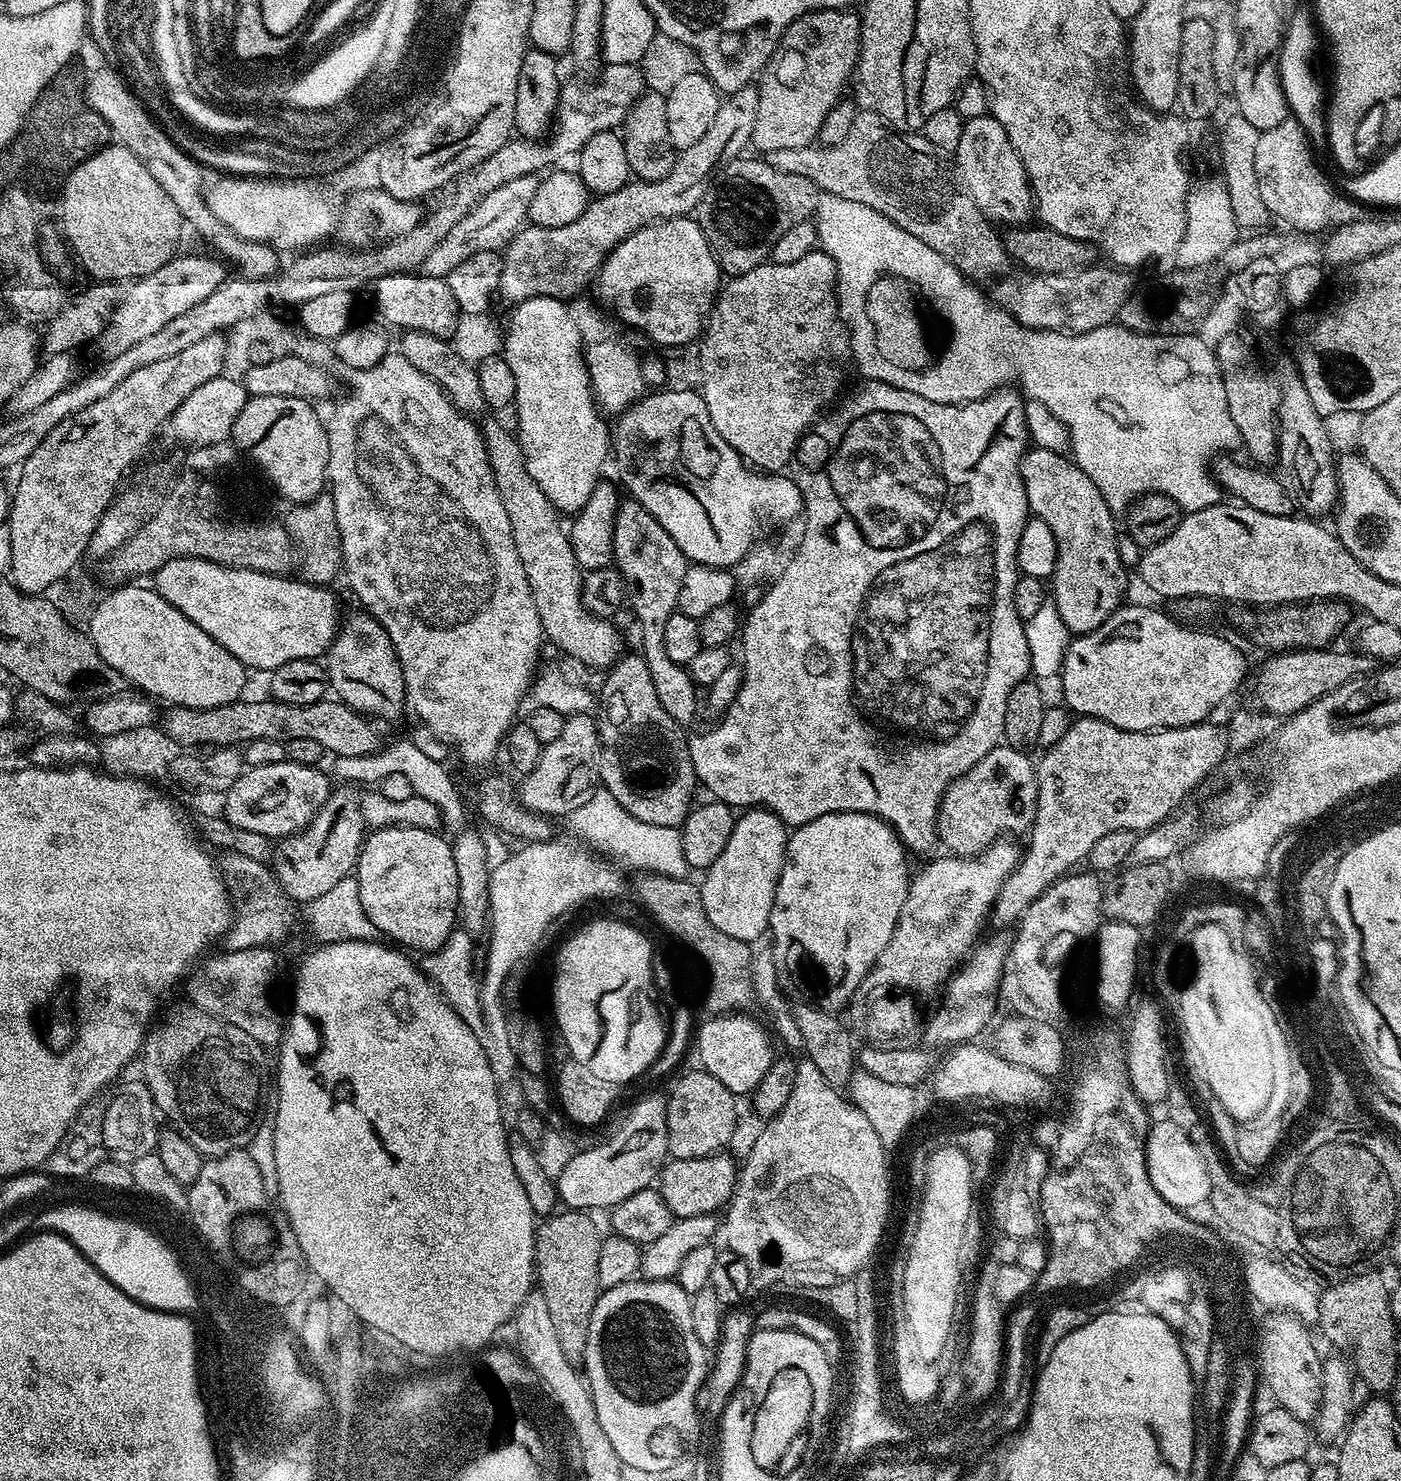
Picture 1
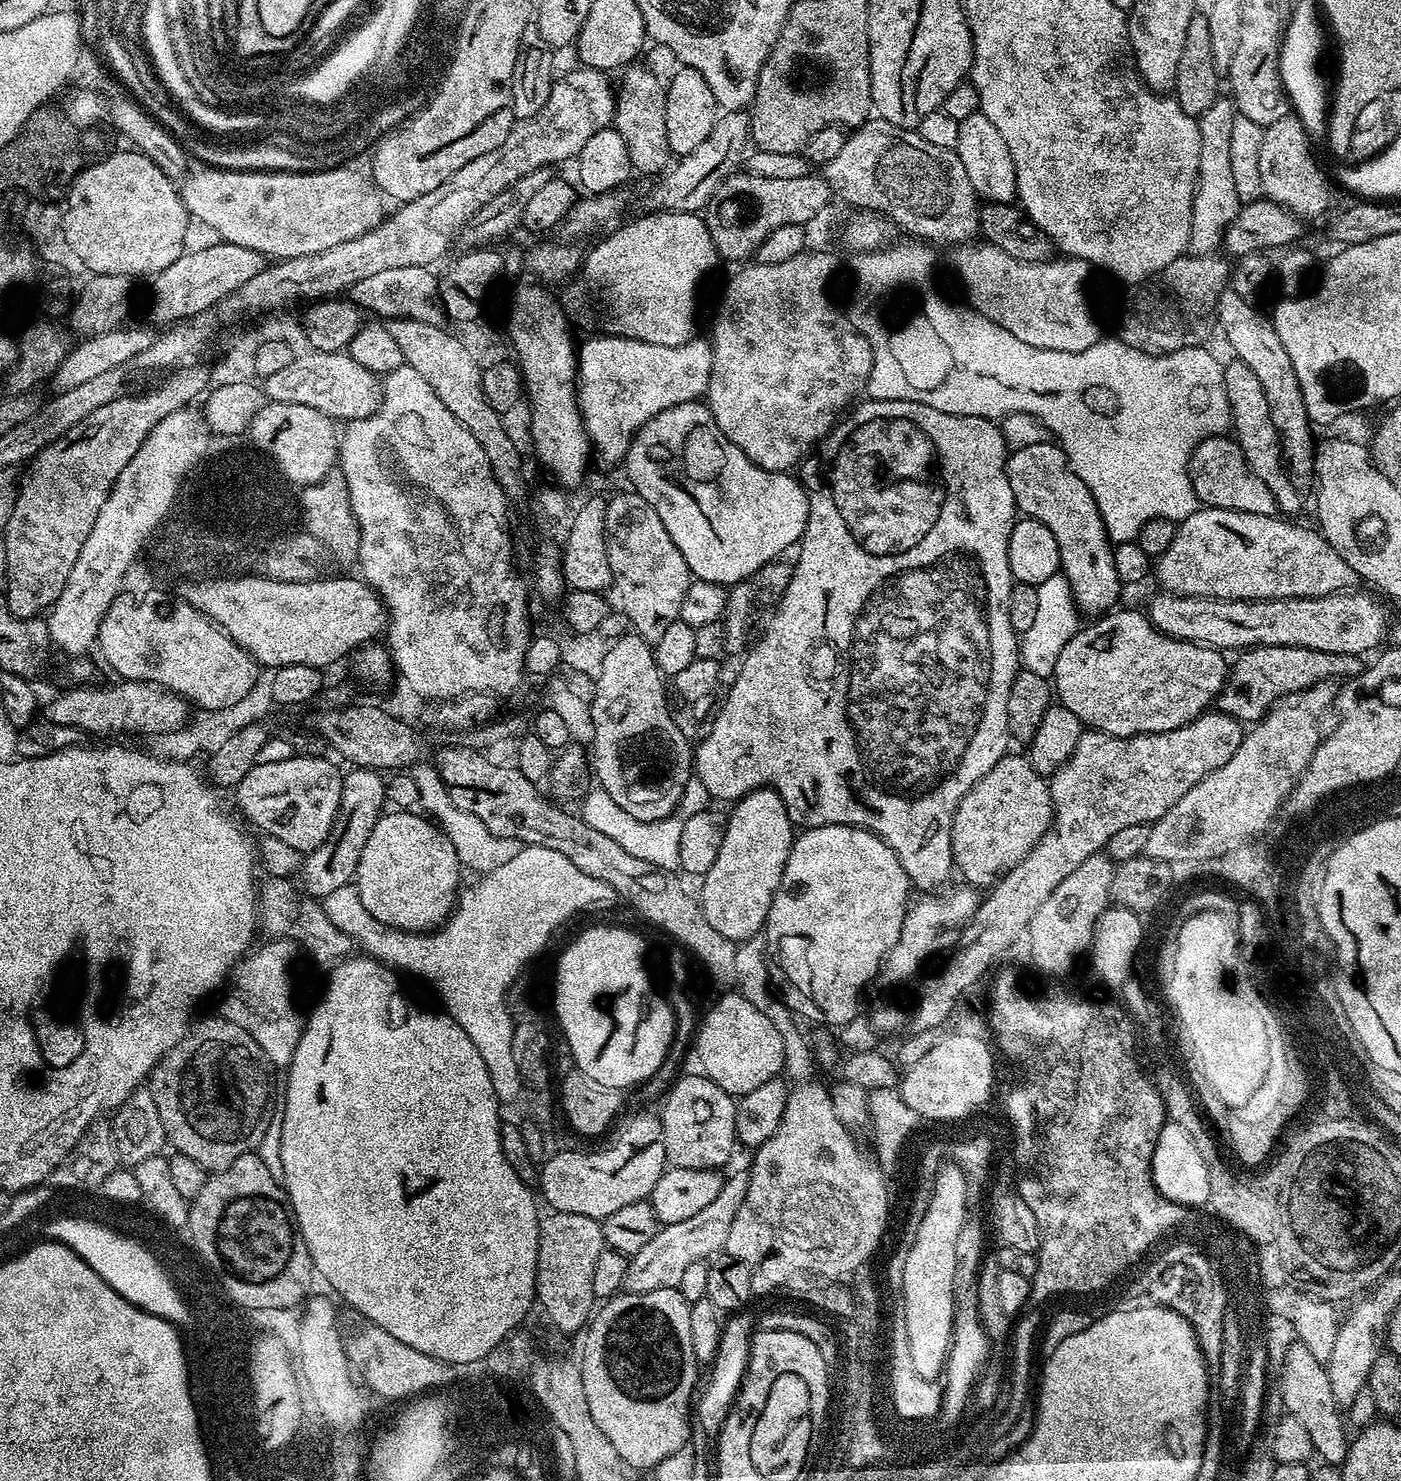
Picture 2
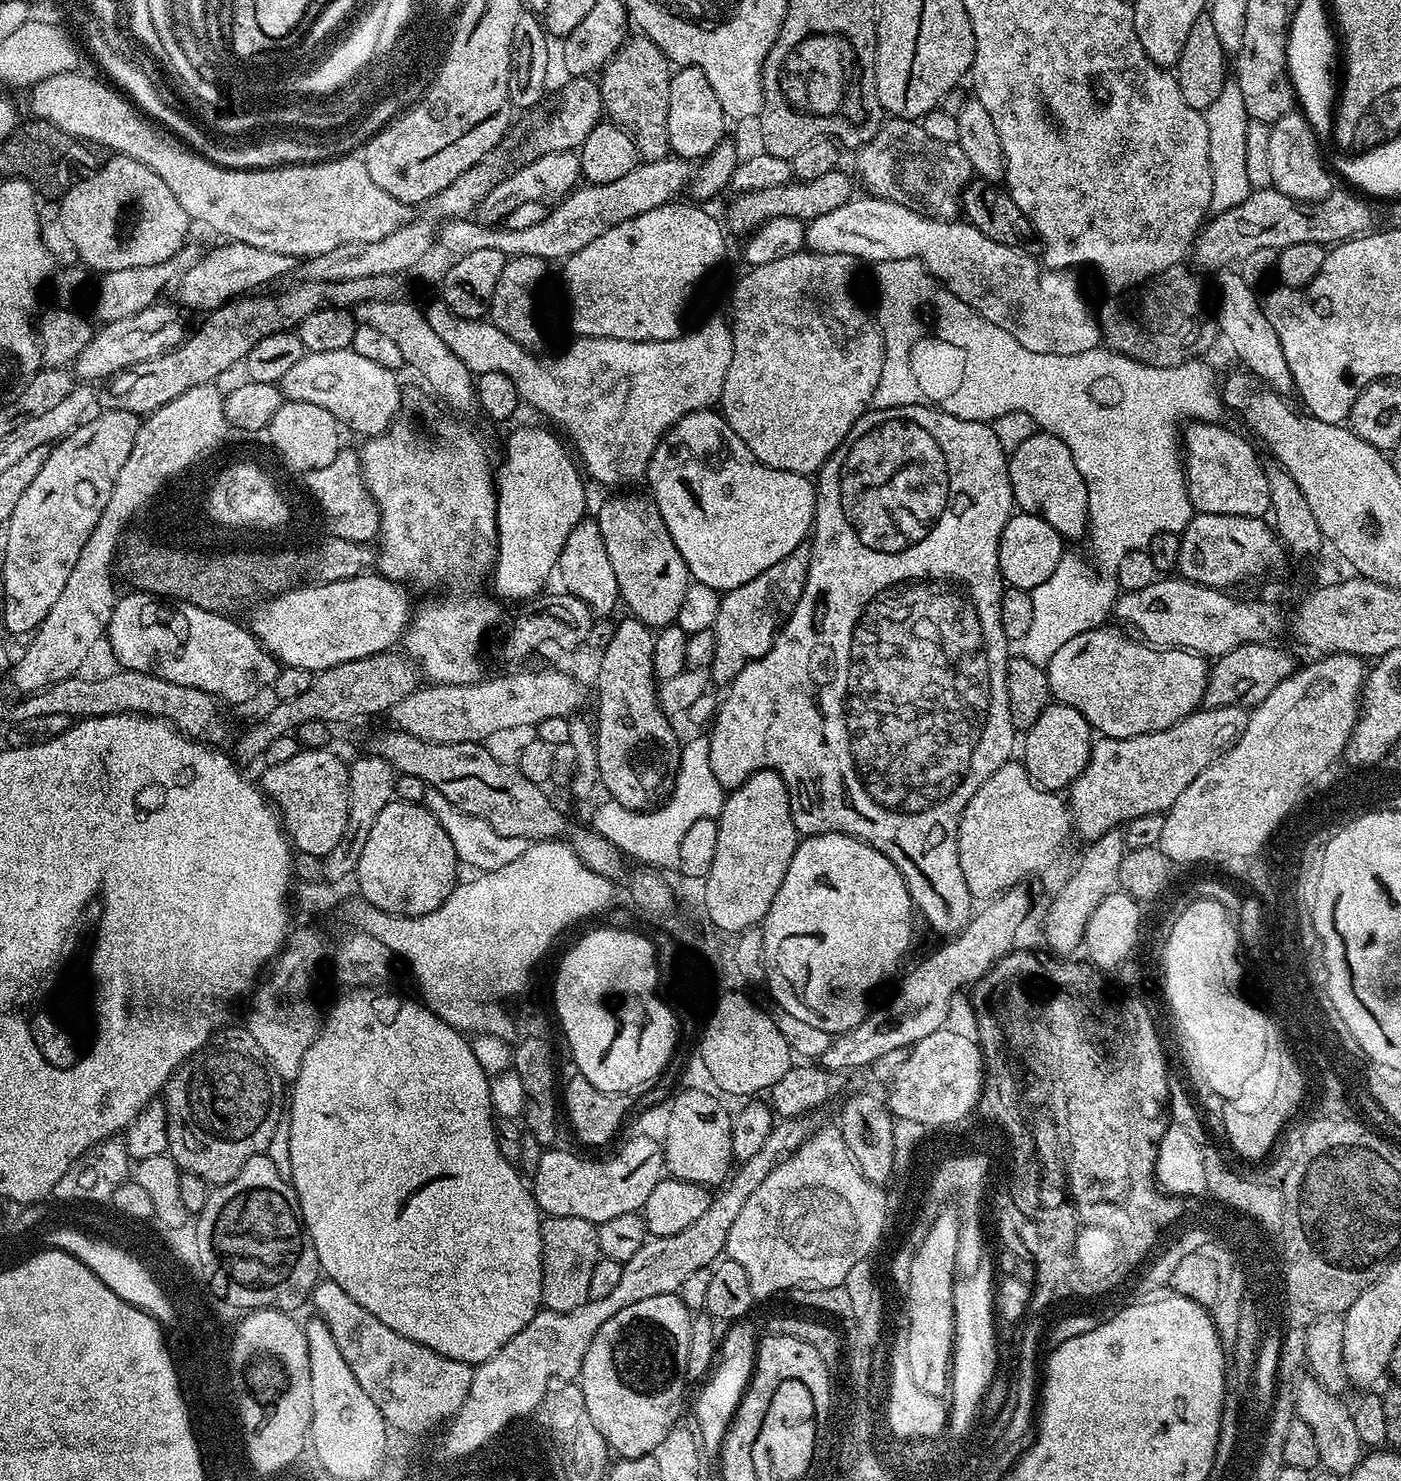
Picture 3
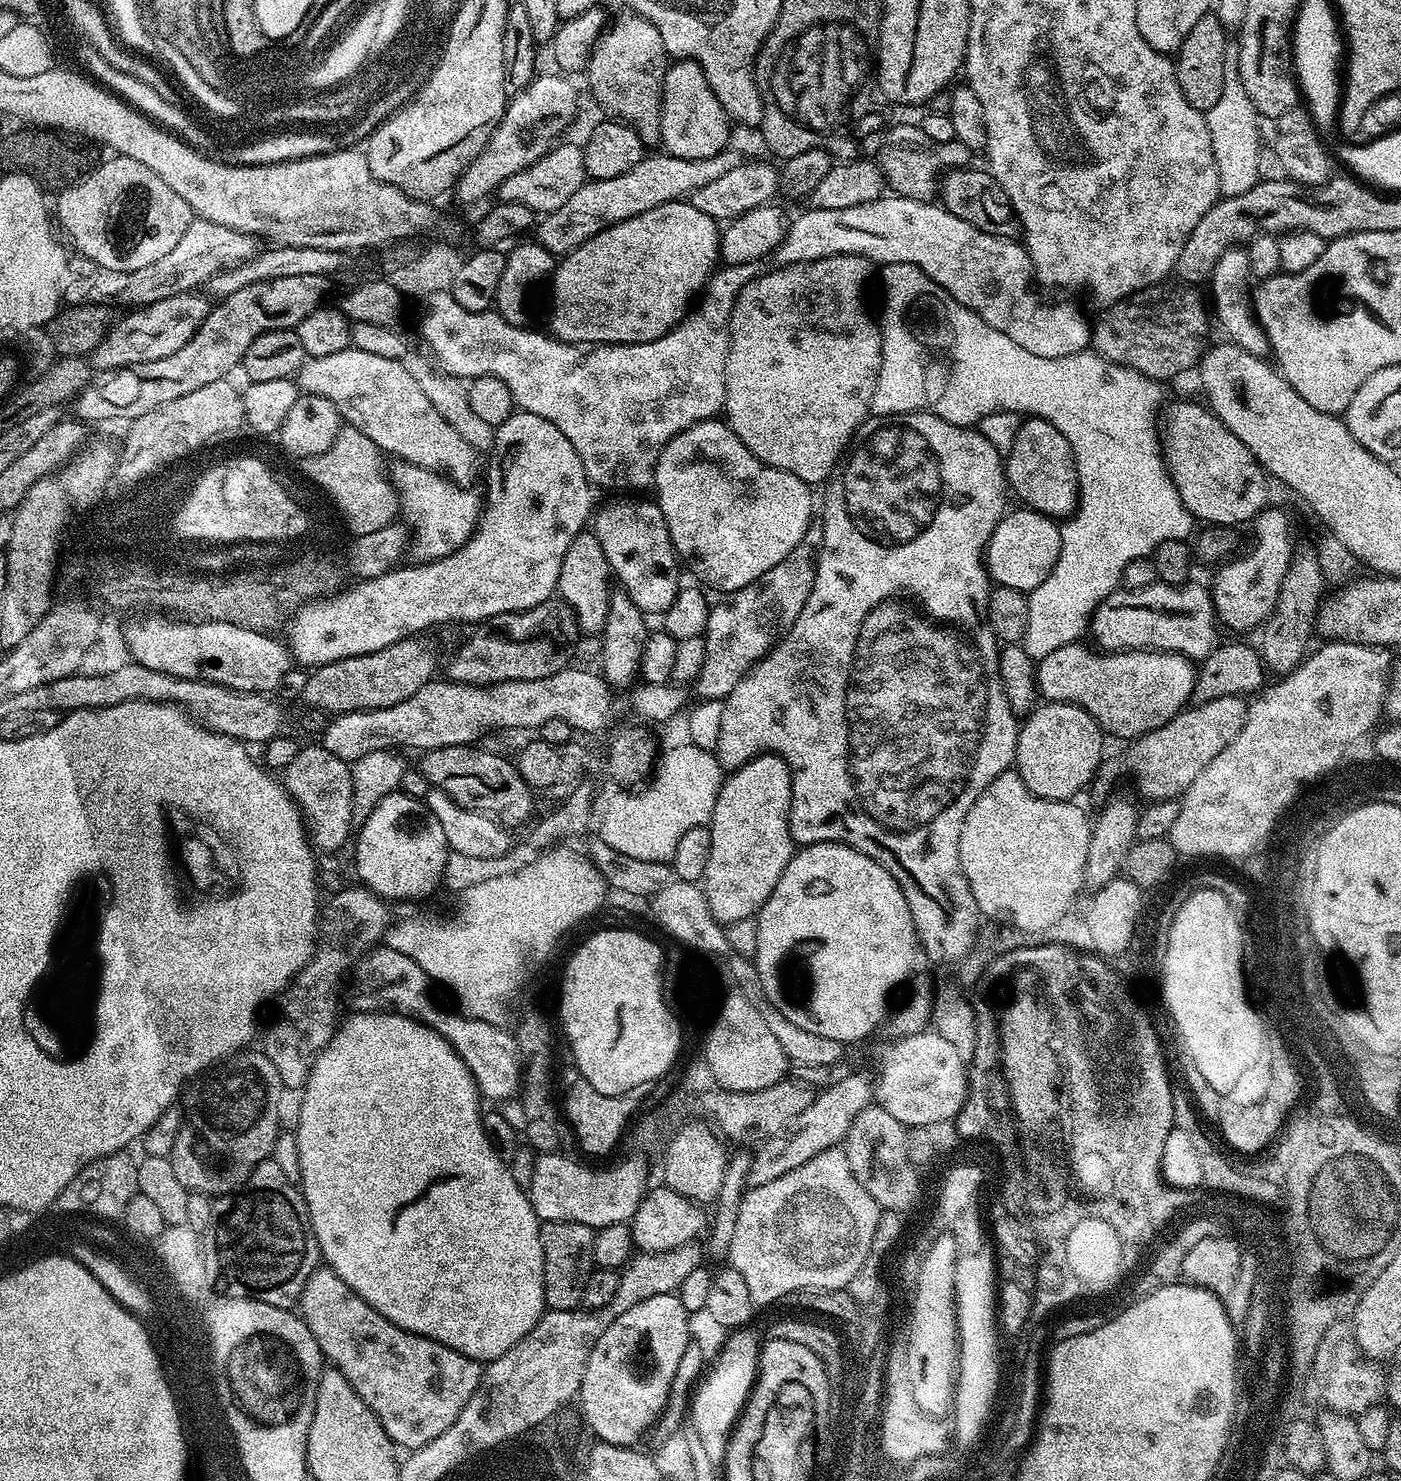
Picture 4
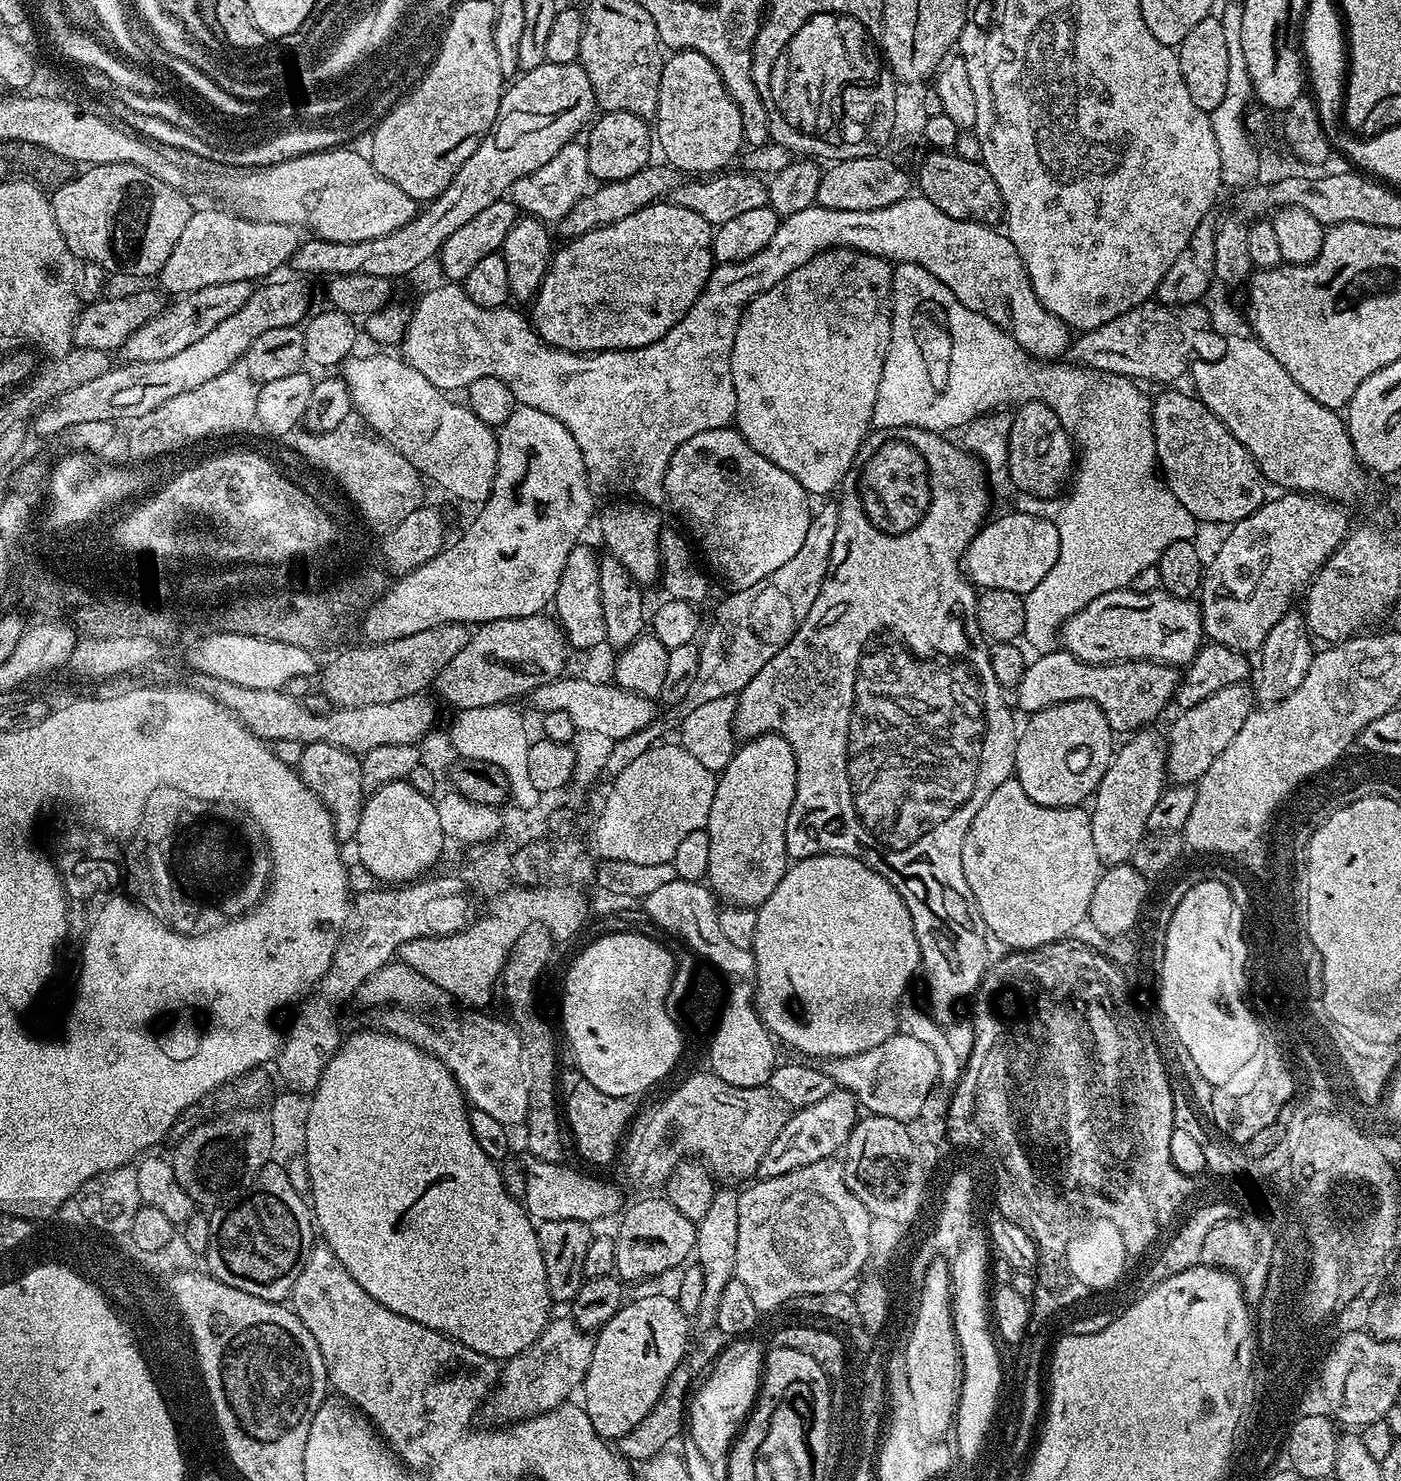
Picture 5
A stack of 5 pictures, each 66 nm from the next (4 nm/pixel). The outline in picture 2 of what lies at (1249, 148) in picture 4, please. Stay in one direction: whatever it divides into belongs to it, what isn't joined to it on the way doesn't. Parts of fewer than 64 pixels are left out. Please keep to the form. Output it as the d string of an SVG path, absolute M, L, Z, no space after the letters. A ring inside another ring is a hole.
M1218 98L1214 106L1204 111L1197 119L1199 137L1202 141L1199 155L1199 181L1196 183L1194 210L1191 211L1191 232L1188 243L1189 251L1196 256L1213 255L1223 245L1225 230L1229 228L1230 222L1234 220L1242 207L1234 181L1232 161L1230 161L1230 134L1235 115L1235 105L1231 99Z

